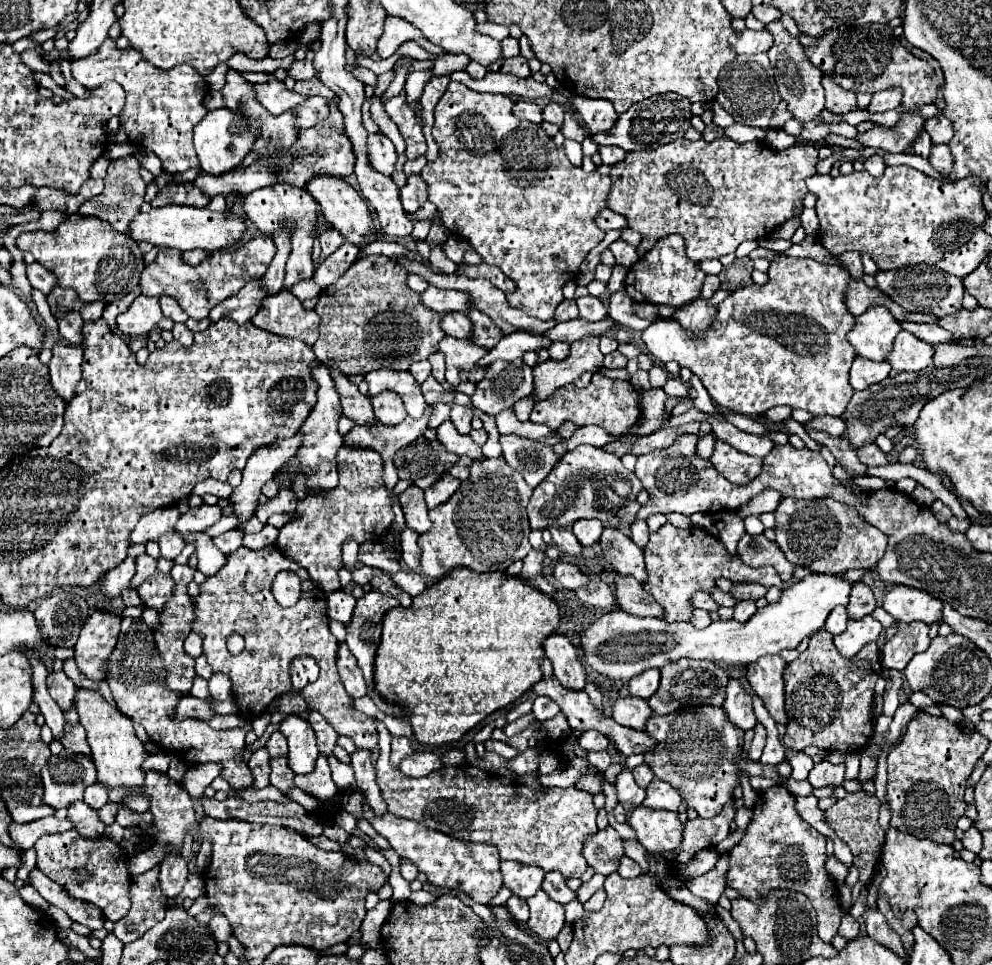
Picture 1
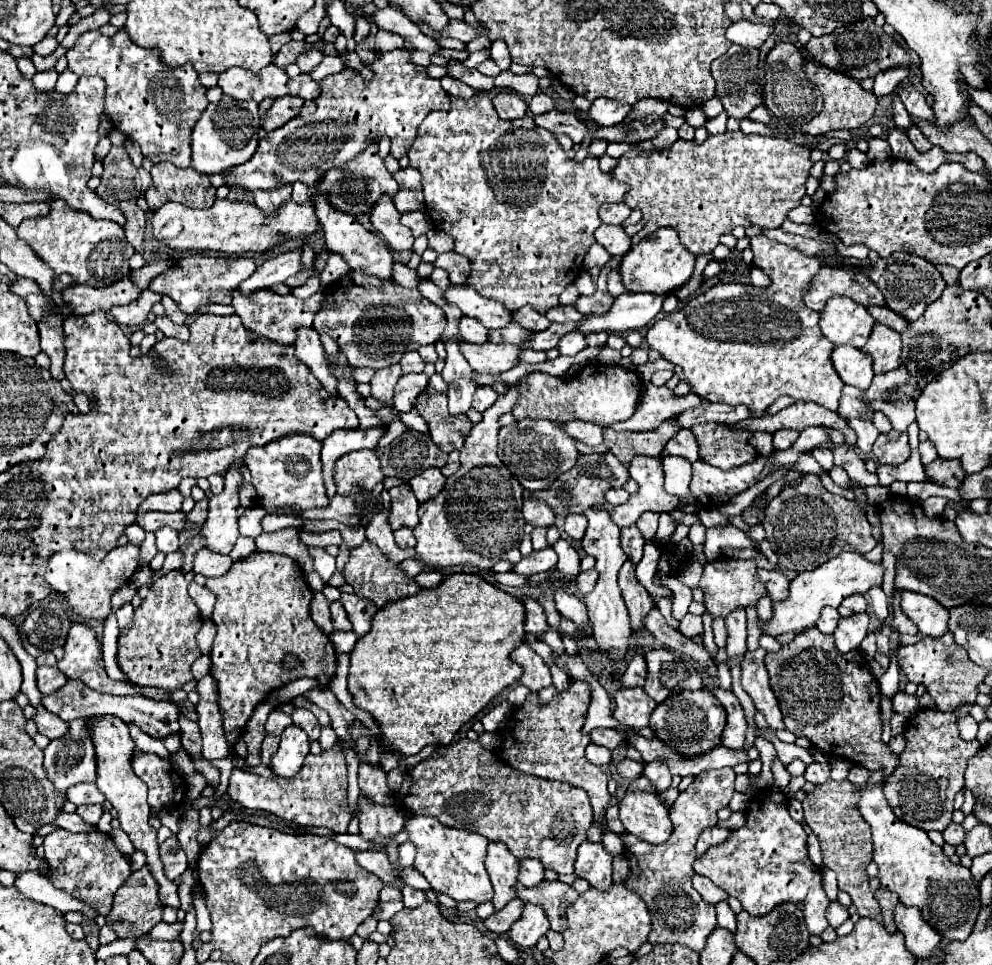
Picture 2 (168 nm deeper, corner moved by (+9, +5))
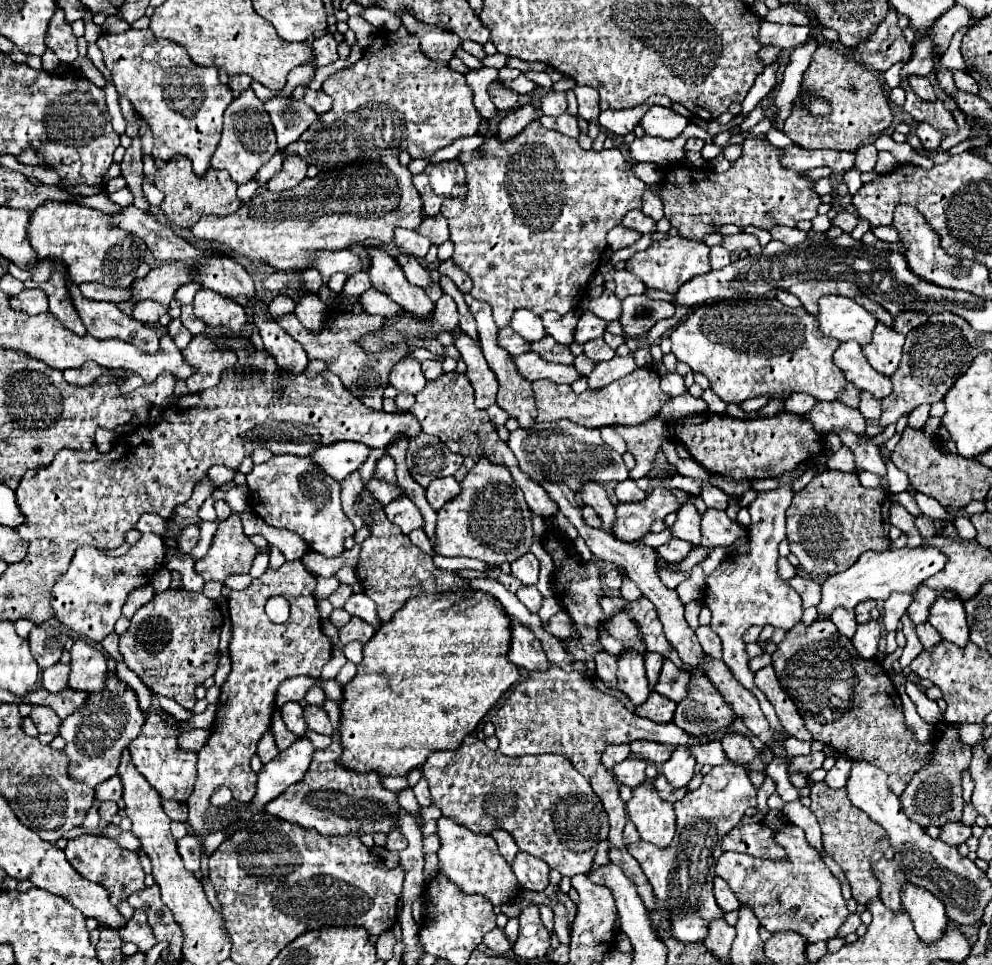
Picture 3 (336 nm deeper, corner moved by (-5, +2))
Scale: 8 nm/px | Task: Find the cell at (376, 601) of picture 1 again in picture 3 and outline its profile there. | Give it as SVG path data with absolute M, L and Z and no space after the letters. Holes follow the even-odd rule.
M353 594L345 606L343 606L351 616L357 616L361 620L365 620L367 624L371 626L379 626L379 618L377 618L377 612L375 612L375 602L369 600L369 596L365 594Z

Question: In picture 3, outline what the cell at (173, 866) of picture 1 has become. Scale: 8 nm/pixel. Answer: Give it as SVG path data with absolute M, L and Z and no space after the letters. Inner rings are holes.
M187 834L185 838L177 840L177 848L179 848L179 854L185 862L185 868L191 872L197 872L199 864L201 864L201 842L199 842L199 838Z

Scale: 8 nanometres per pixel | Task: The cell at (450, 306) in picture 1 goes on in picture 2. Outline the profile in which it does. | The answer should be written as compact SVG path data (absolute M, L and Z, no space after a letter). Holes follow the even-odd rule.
M449 285L443 291L443 299L451 305L457 305L463 315L477 319L487 329L499 329L505 327L511 317L509 311L503 305L497 305L497 301L489 301L487 297L481 297L471 285Z

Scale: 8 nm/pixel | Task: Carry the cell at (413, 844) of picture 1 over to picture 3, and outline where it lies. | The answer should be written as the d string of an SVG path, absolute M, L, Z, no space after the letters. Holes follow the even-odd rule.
M439 818L441 850L439 850L439 872L447 874L463 892L467 894L483 894L487 896L493 906L501 906L505 902L515 902L521 894L519 882L511 872L511 866L503 860L497 850L495 840L489 834L475 834L469 828L455 824L451 818Z

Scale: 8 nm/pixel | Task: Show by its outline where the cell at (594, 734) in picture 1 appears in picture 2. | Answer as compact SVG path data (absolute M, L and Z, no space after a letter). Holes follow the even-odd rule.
M593 729L589 737L593 743L603 745L607 749L617 749L625 741L625 733L619 733L615 729Z

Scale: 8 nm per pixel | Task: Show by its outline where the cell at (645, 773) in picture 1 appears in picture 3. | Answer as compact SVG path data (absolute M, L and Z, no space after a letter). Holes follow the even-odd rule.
M627 758L613 768L613 774L621 784L625 784L629 788L635 788L637 784L643 784L647 780L645 778L645 764L647 764L645 760Z

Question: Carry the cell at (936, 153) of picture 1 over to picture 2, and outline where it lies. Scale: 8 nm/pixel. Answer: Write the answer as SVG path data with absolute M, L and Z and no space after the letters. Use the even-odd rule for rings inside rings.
M913 127L907 135L909 135L909 139L911 139L911 143L915 145L915 149L917 149L917 151L921 151L921 153L929 151L931 143L927 141L927 137L921 133L921 129L919 129L919 127Z

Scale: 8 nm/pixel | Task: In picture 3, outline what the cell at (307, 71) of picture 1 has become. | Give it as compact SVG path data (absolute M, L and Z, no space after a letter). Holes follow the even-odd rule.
M331 34L317 38L313 42L313 50L315 50L315 66L327 66L339 58L337 56L337 42Z

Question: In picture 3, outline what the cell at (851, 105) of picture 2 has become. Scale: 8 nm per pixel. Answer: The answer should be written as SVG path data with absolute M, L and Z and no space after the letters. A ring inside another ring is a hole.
M823 42L815 50L809 68L803 74L801 88L831 104L831 114L827 116L811 116L807 112L801 112L801 104L793 108L783 132L793 140L793 144L801 148L831 148L839 152L855 152L857 146L861 146L867 138L885 132L893 124L893 112L889 108L889 100L877 78L877 72L871 72L863 64L855 62L831 42Z

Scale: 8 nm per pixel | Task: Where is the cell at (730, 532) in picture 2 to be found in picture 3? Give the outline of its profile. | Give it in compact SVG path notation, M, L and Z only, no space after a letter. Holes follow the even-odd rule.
M707 508L701 514L701 542L699 542L699 546L729 548L737 538L743 538L745 534L747 534L747 530L741 524L731 522L723 510Z

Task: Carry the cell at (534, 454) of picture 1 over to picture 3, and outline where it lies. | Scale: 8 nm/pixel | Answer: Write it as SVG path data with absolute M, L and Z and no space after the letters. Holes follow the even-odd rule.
M559 420L553 424L545 424L541 430L513 430L509 436L509 448L523 472L527 472L533 480L551 480L563 482L577 492L583 482L595 480L599 484L605 482L623 482L629 478L629 472L621 460L621 456L611 450L603 440L601 432L595 428L583 428L569 420Z

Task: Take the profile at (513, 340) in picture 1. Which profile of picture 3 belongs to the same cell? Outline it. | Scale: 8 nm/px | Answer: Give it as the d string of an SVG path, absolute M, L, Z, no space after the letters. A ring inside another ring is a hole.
M583 312L583 316L579 318L579 324L577 324L577 330L575 330L575 342L579 344L585 344L593 338L601 338L605 328L607 328L607 320L591 314L591 312Z

